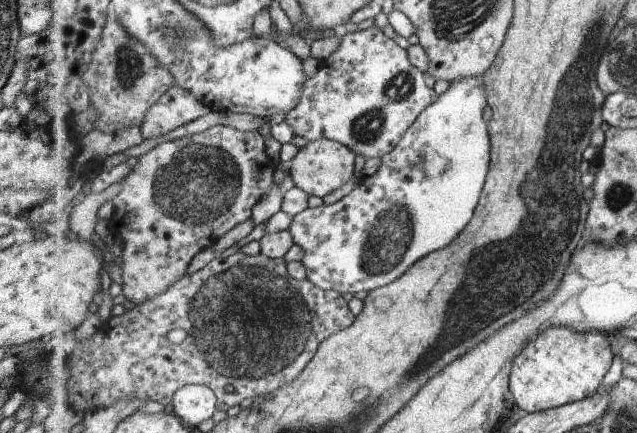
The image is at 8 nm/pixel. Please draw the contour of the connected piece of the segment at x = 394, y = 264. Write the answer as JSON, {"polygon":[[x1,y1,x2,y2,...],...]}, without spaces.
{"polygon":[[485,74,462,77,451,83,443,93,439,94,434,104,425,108,425,111,422,112,413,126,409,128,409,131,402,137,398,146,392,152,389,152,388,155,383,156,378,170,373,175,362,178,357,187,345,197,331,205,321,205,315,209,306,209,294,217,289,231,292,233,295,244,302,248,305,253,302,261,307,268,307,278,313,281,318,288,327,291,338,291,342,294,358,294,358,292,364,292,364,290,369,293,375,288,386,286,400,278,413,264,416,264,430,252,433,253,446,248,470,224,470,220,474,218,476,206,480,202,480,196,484,192,486,174,490,170,489,123,484,120,484,110,486,110,486,106,489,106,487,101,489,94,486,90,484,76]]}

